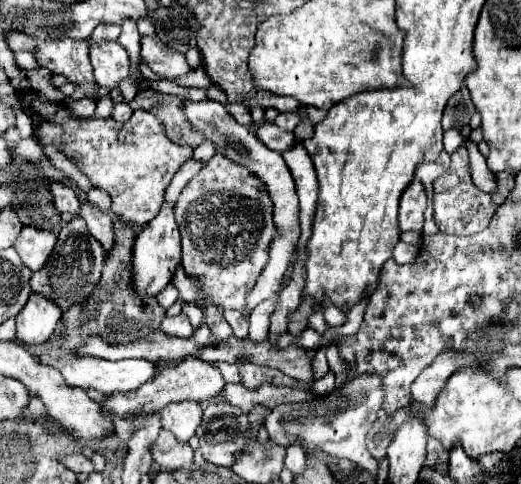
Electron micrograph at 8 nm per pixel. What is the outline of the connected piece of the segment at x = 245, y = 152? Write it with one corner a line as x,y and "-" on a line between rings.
204,100
204,102
186,102
186,106
182,108
190,120
190,124
200,130
206,140
212,140
218,150
224,150
226,156
242,166
246,166
250,172
254,172
266,186
272,204
274,204
274,222
276,222
276,230
278,234
274,236
272,244
270,244
270,258
266,268
262,270
262,274
258,276
256,286
250,290
248,298
246,298
246,308
242,310
242,316
250,316
250,312
264,300
272,298
282,284
282,278
290,266
294,248
298,244
300,238
300,224
299,224
299,200
296,193
294,178
290,176
290,170
286,168
286,162
282,160
282,156
270,148
266,148
266,144
262,144
262,140
258,140
258,136
250,134
244,126
240,126
232,114
218,102
212,100

